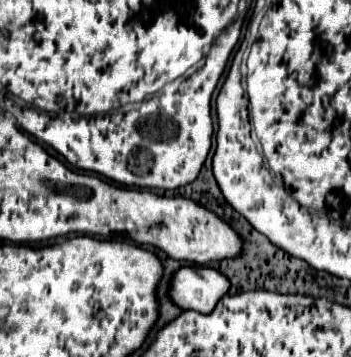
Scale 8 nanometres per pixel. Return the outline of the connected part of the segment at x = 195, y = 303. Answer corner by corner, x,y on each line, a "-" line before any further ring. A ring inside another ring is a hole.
187,265
175,271
167,293
179,309
211,313
227,289
229,279
217,269
205,265

